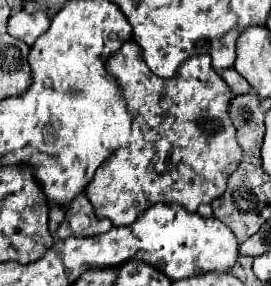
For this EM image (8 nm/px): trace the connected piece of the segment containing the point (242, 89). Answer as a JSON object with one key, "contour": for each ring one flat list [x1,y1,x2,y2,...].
{"contour":[[226,68,226,70,222,70,220,74,222,74,224,82,230,86,232,94,246,94,246,92,250,90,250,84,248,84,234,68]]}

